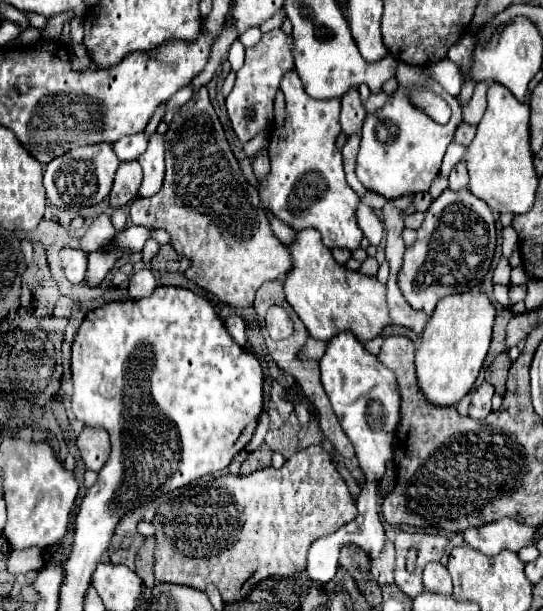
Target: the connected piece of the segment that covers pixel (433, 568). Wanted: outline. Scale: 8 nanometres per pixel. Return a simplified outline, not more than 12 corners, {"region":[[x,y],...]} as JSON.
{"region":[[441,563],[425,567],[425,591],[451,595],[451,577]]}

